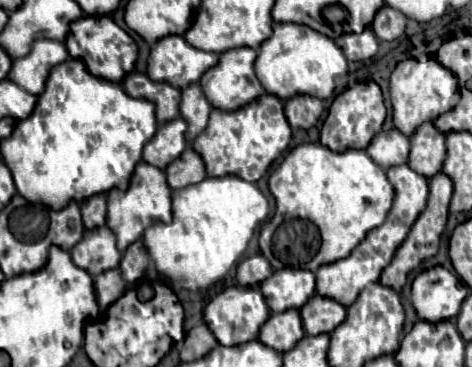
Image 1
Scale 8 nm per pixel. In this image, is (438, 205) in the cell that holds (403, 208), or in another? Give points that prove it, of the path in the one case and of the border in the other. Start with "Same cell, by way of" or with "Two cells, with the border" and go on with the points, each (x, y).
Two cells, with the border (380, 282), (383, 270), (391, 263), (399, 246), (405, 241), (413, 224), (428, 204), (428, 181)

